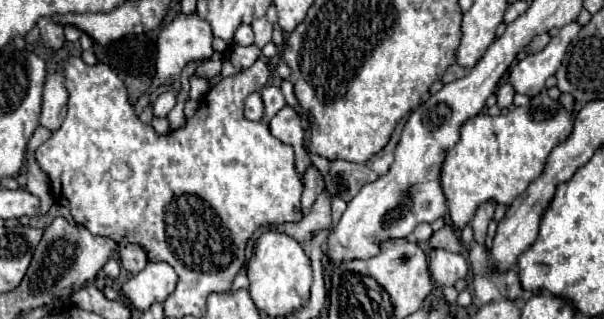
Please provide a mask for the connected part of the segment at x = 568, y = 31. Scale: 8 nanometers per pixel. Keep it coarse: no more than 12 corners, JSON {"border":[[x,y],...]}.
{"border":[[566,24],[544,50],[512,64],[514,92],[540,94],[580,24]]}

